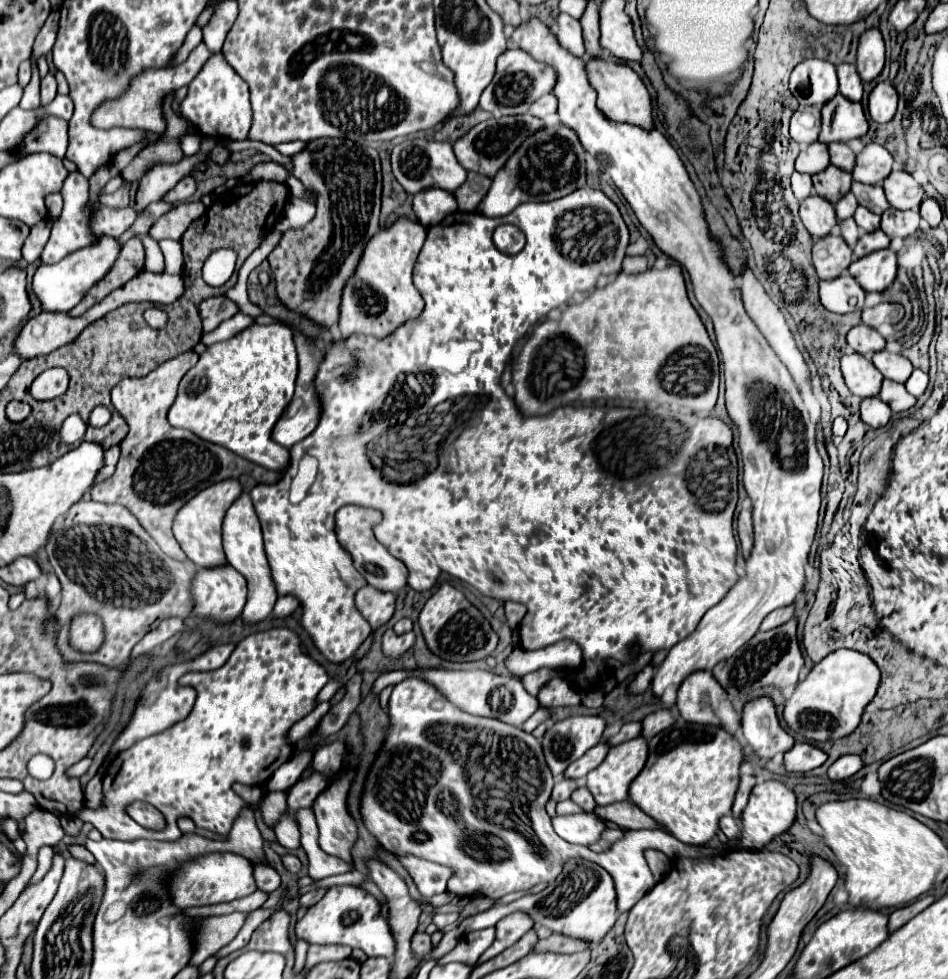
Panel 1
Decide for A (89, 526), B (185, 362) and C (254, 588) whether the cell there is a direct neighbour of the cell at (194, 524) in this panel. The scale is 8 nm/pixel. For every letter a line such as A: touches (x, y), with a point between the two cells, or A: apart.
A: touches (193, 562)
B: touches (185, 504)
C: touches (222, 529)

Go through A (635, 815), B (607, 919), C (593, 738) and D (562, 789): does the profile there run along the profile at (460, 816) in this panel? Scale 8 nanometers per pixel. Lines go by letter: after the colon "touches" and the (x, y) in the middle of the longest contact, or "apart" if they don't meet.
A: touches (642, 828)
B: touches (595, 863)
C: touches (546, 761)
D: touches (552, 789)

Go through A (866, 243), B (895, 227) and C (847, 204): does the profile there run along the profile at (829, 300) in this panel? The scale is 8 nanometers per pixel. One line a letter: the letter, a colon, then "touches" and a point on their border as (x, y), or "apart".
A: apart
B: apart
C: apart

